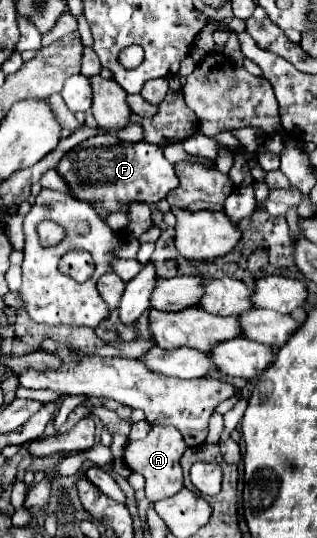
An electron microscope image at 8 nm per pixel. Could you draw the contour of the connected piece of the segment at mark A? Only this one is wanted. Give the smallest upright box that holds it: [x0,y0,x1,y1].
[123,427,187,503]

